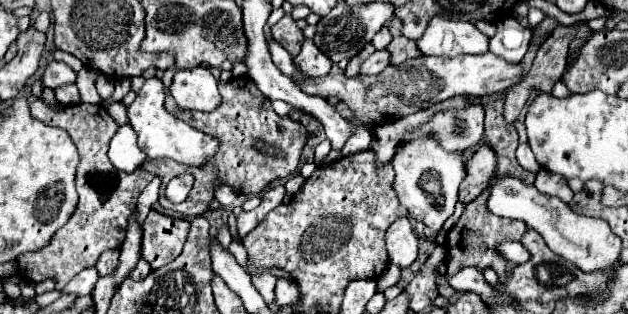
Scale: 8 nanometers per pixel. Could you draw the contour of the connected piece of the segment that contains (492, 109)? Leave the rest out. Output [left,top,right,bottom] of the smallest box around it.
[482,99,534,185]

